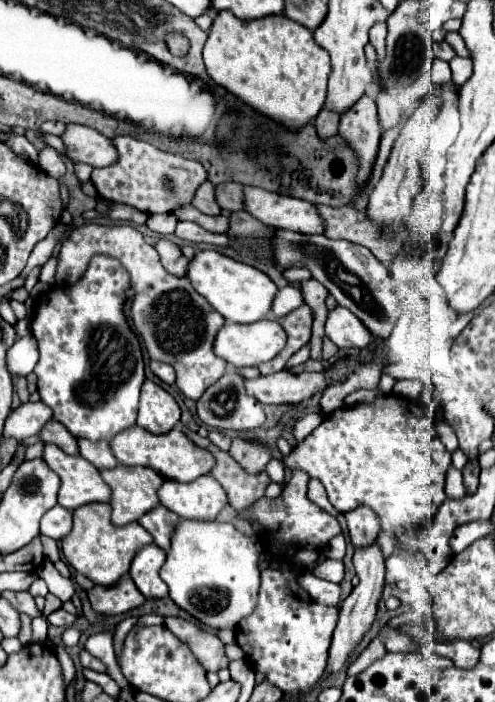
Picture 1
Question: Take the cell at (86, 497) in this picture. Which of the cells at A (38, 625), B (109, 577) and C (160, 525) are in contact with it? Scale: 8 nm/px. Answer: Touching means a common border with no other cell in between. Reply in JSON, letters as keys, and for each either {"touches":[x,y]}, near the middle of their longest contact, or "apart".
{"A":"apart","B":{"touches":[92,502]},"C":"apart"}

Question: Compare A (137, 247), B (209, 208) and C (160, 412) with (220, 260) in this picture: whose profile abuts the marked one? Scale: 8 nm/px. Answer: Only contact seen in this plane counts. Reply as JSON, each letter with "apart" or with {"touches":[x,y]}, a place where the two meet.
{"A":{"touches":[205,298]},"B":"apart","C":"apart"}

